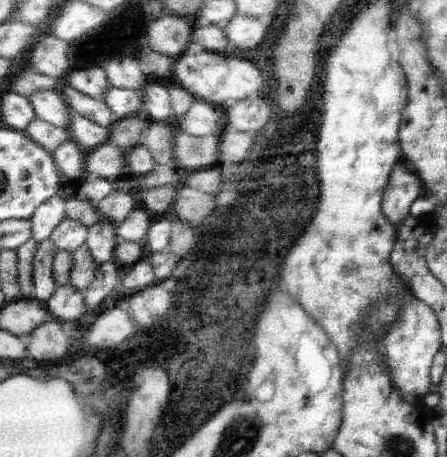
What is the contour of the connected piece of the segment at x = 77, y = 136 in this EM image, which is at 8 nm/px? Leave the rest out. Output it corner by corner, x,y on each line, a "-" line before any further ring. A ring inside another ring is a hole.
73,111
70,112
67,130
71,140
79,144
84,151
90,151
100,144
107,143
110,134
108,128

